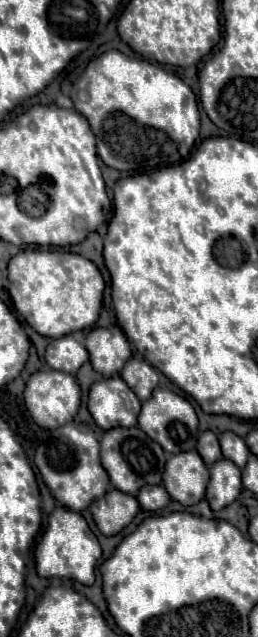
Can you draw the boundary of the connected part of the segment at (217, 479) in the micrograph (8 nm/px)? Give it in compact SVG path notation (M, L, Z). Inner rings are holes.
M220 458L218 464L210 466L210 482L206 488L206 500L212 510L220 510L232 504L242 490L240 468L226 458Z

